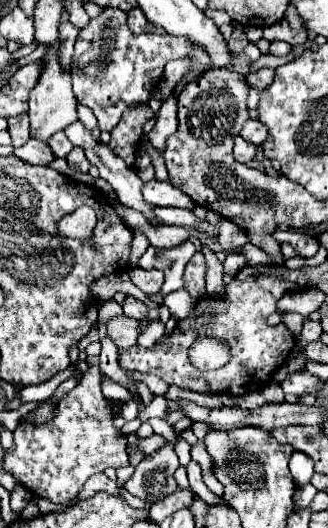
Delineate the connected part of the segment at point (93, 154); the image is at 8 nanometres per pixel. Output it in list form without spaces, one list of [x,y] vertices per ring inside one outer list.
[[[81,121],[71,123],[71,127],[65,129],[65,135],[69,137],[69,141],[71,141],[73,145],[77,145],[77,147],[81,147],[81,149],[85,151],[85,157],[89,159],[89,163],[99,169],[99,175],[101,175],[105,181],[109,181],[111,187],[115,187],[115,191],[117,191],[117,195],[119,195],[119,201],[121,201],[123,205],[133,207],[133,209],[137,209],[139,213],[143,213],[145,219],[147,219],[153,227],[161,227],[161,223],[159,223],[157,219],[151,219],[151,205],[145,203],[145,199],[143,199],[143,195],[141,195],[143,181],[139,179],[139,175],[137,175],[135,171],[131,171],[131,169],[123,163],[123,159],[119,159],[119,157],[113,155],[111,147],[109,147],[107,143],[101,143],[99,139],[95,139],[95,137],[91,135],[91,131],[89,131]]]

